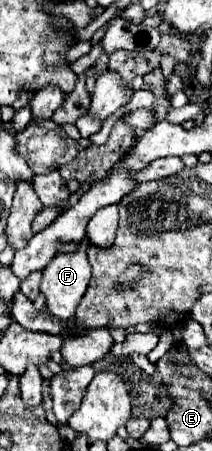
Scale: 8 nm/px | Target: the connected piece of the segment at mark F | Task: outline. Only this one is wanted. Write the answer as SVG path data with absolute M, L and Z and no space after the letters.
M84 237L82 241L76 243L74 251L58 253L42 271L40 291L46 295L46 307L56 319L68 321L70 317L74 317L76 305L80 303L82 295L88 289L88 283L90 283L90 263L88 263L88 253L86 253L88 247L90 247L90 241L88 237Z

